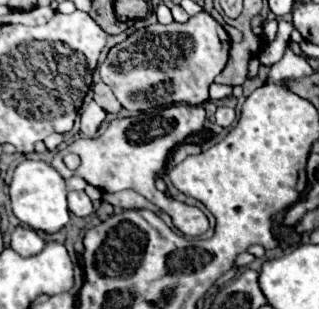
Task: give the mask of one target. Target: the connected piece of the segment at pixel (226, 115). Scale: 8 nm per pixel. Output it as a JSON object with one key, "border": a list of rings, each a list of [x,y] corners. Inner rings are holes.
{"border":[[[220,106],[220,108],[216,110],[216,124],[220,124],[220,126],[232,126],[234,120],[236,120],[236,112],[234,112],[234,108]]]}

